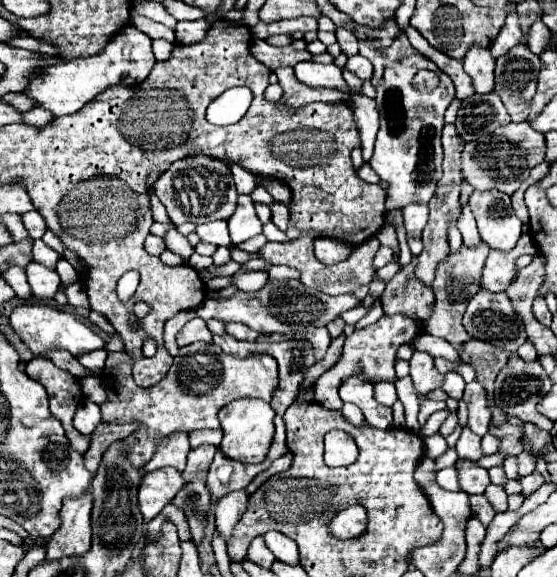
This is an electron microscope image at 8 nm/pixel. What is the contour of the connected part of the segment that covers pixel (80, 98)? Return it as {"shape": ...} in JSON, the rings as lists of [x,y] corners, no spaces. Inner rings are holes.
{"shape":[[[132,24],[124,26],[112,40],[110,44],[96,56],[86,58],[86,60],[62,60],[58,56],[48,56],[46,66],[38,68],[28,76],[28,84],[22,90],[30,100],[34,100],[36,106],[50,110],[54,116],[62,114],[72,114],[80,110],[86,102],[90,102],[96,94],[106,90],[108,86],[122,82],[122,84],[140,84],[150,70],[154,68],[156,60],[152,54],[152,40],[136,30]]]}

